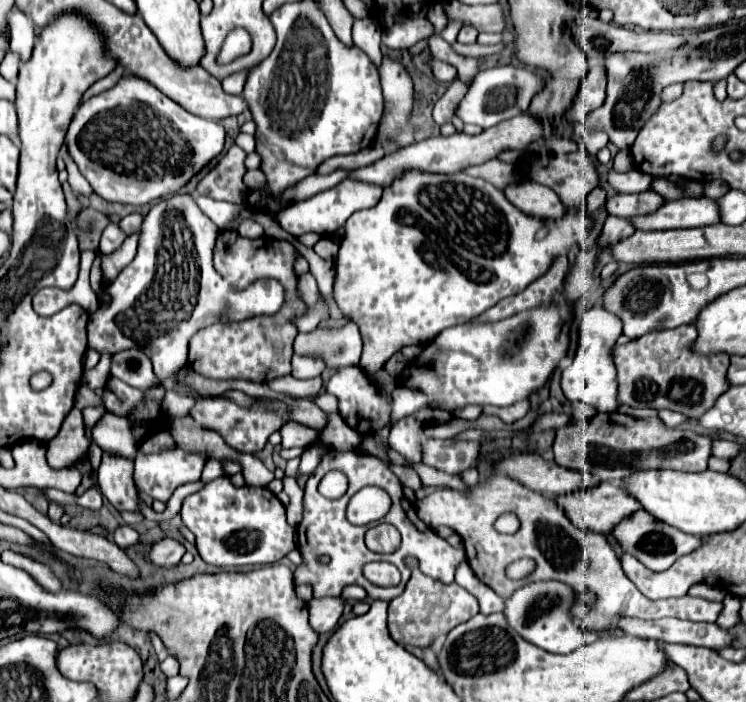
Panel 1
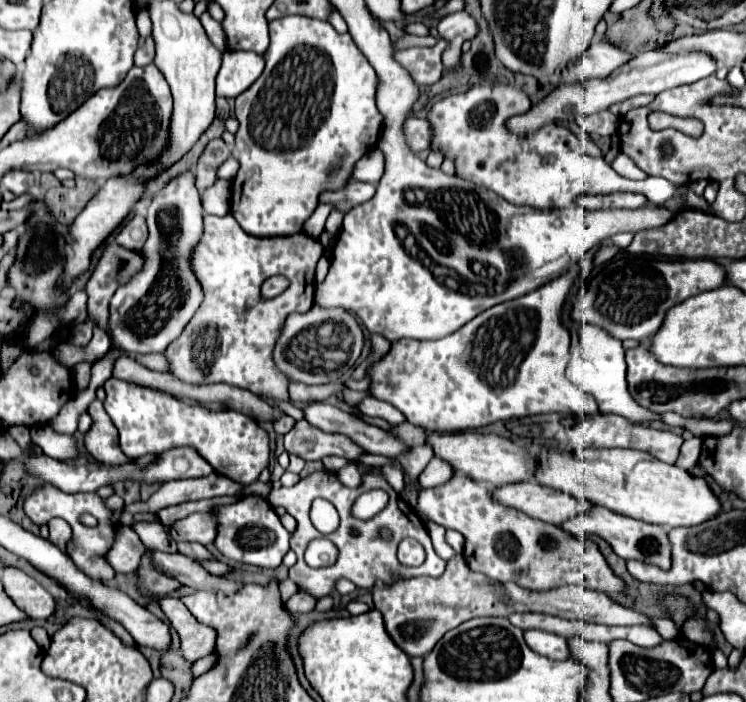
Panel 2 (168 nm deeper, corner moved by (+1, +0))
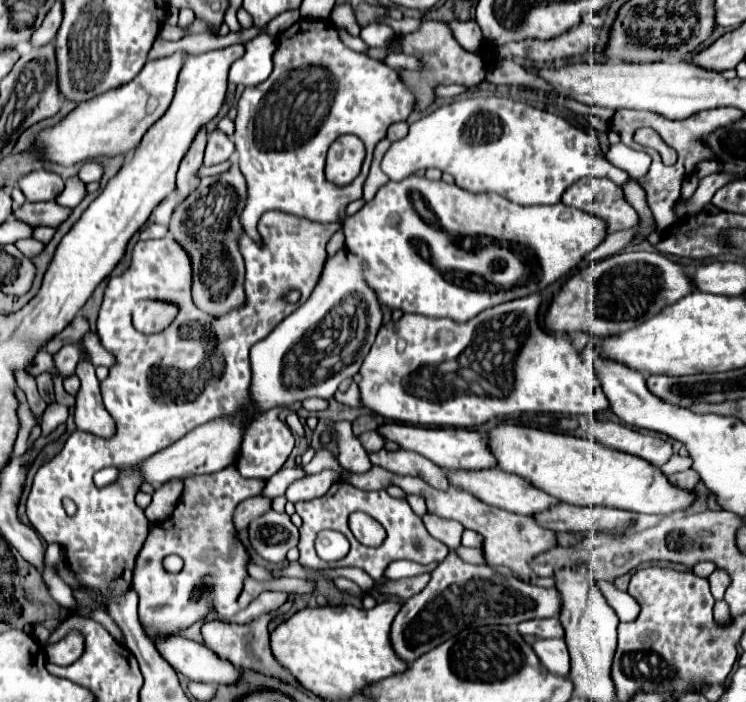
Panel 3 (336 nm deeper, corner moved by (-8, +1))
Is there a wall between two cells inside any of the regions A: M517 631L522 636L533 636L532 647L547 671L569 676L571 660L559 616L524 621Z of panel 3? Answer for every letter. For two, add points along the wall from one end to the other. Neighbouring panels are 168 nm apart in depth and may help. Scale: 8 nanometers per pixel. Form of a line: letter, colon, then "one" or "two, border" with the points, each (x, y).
A: two, border (562, 638), (536, 637), (534, 639)

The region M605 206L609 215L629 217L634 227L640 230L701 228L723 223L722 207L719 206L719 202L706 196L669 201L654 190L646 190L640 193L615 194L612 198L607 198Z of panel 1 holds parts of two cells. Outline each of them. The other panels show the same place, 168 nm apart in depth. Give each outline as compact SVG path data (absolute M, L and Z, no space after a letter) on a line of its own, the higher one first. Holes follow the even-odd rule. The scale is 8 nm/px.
M654 190L640 193L618 193L607 198L605 206L609 215L618 217L647 217L666 203L666 199Z
M681 198L666 203L647 217L631 217L634 227L640 230L671 230L701 228L723 223L722 207L717 199Z

